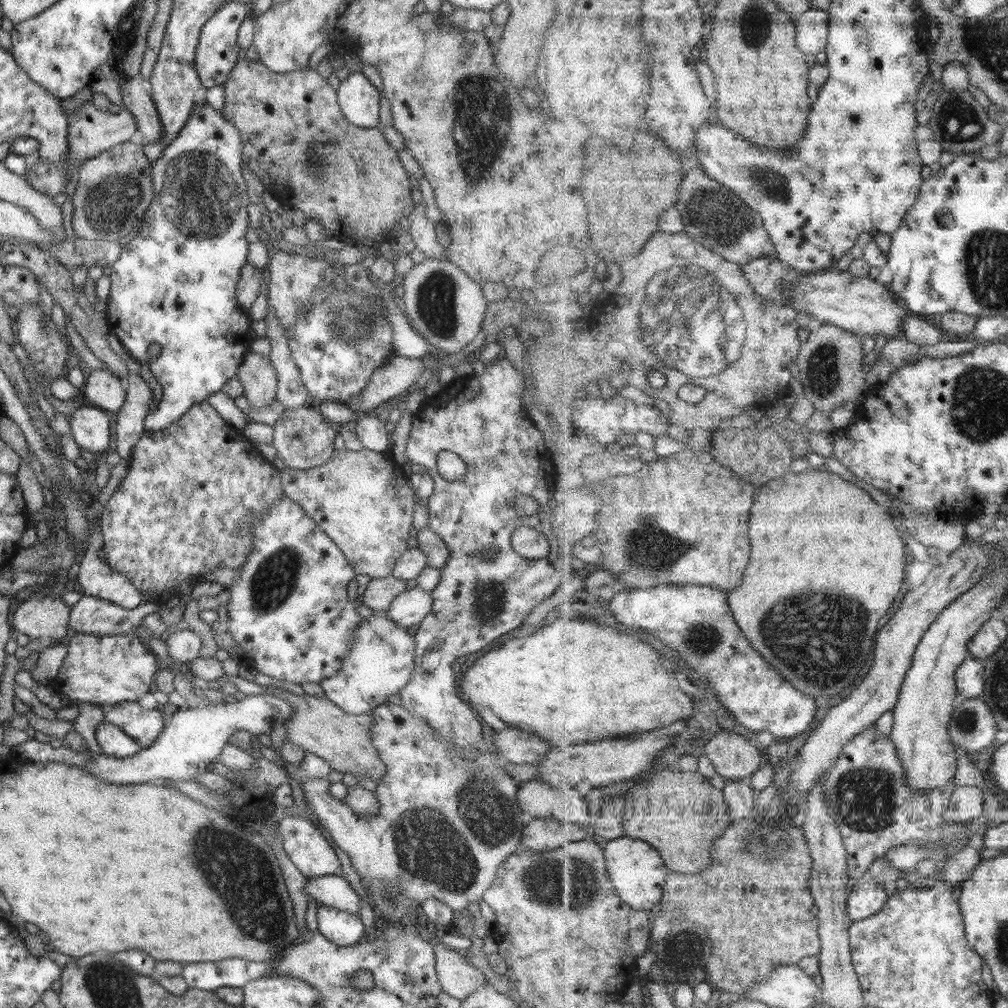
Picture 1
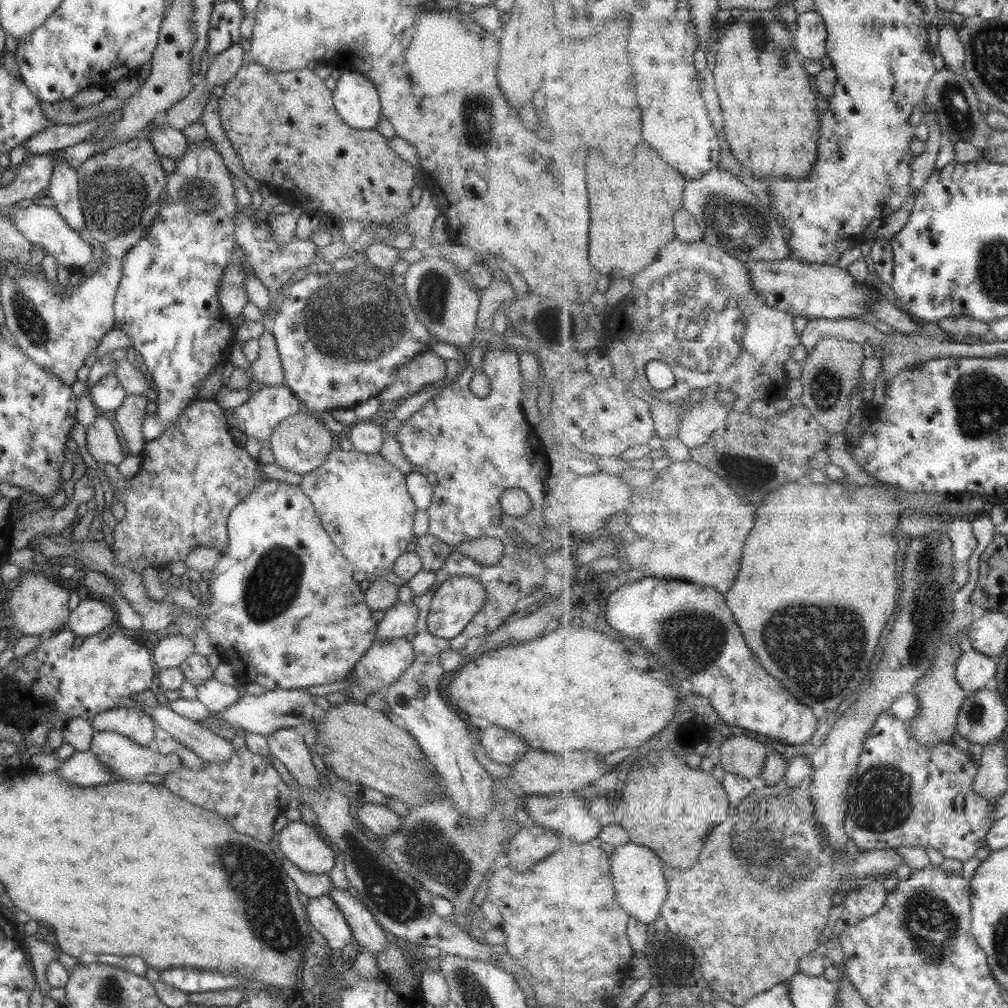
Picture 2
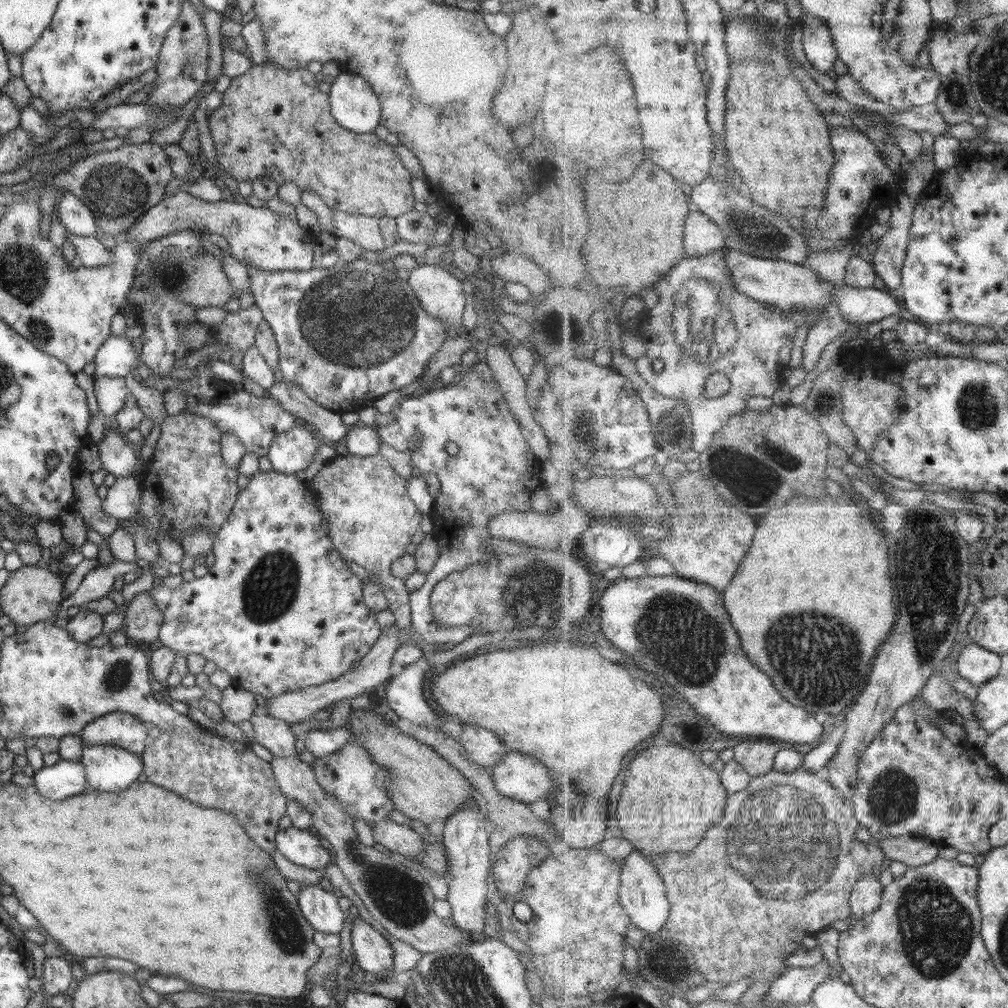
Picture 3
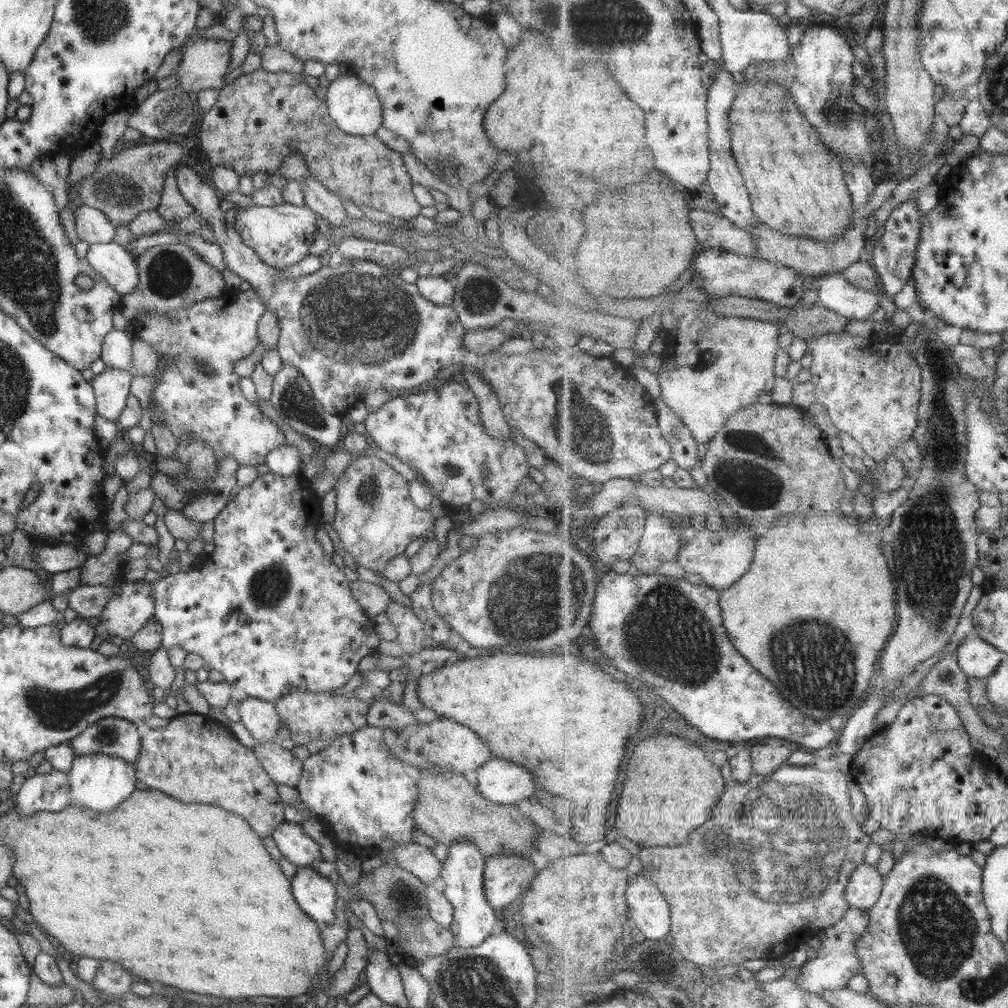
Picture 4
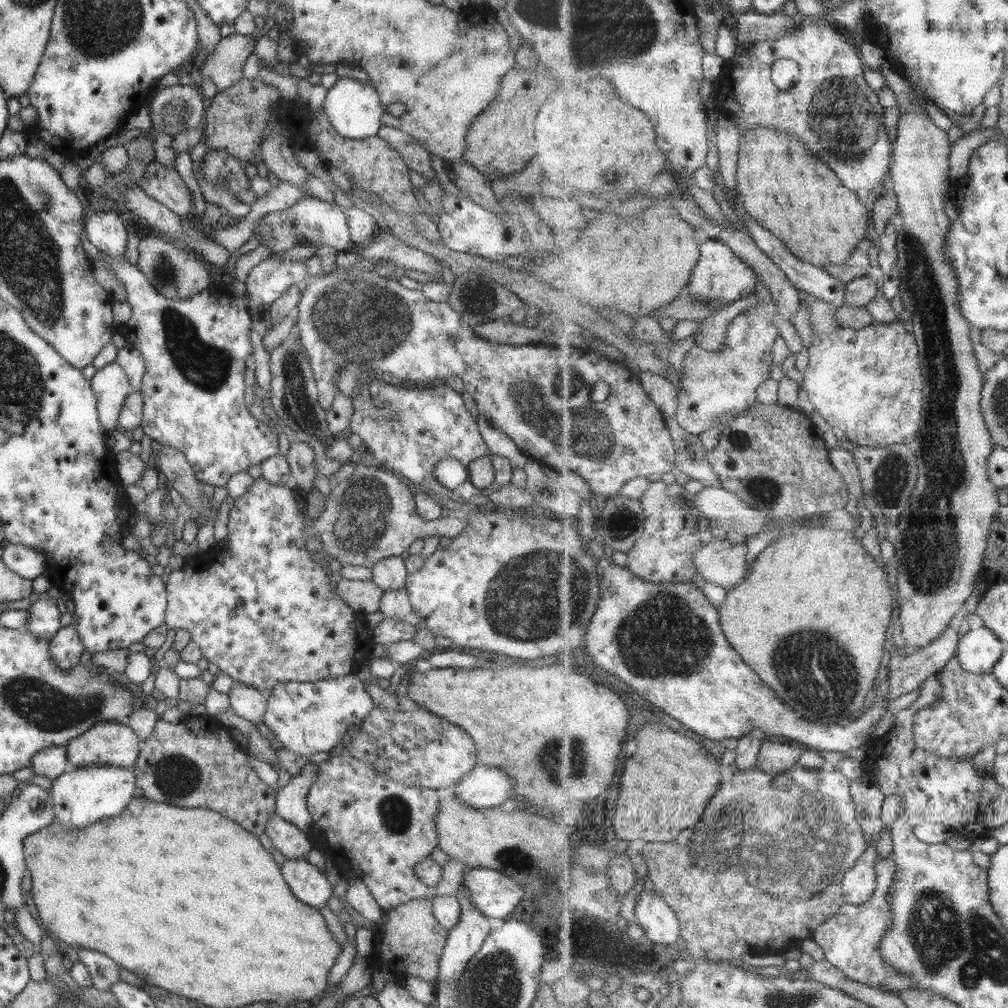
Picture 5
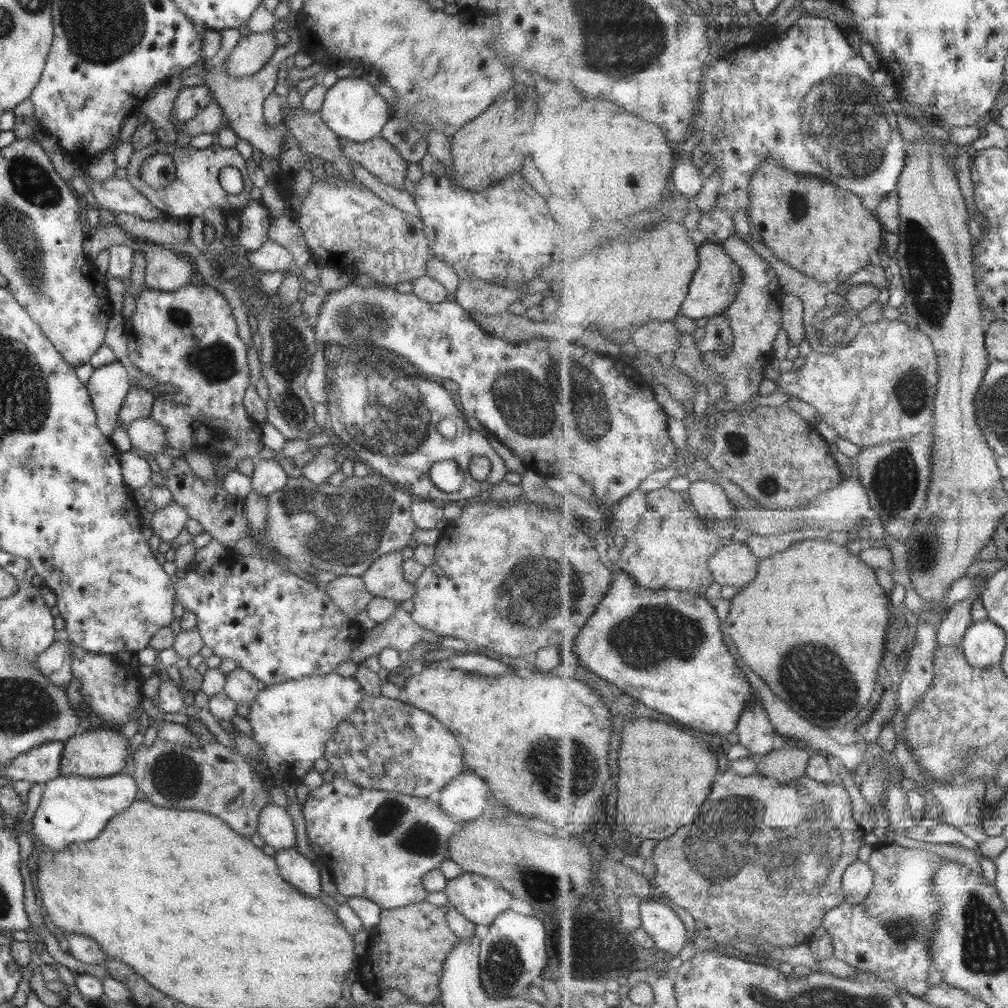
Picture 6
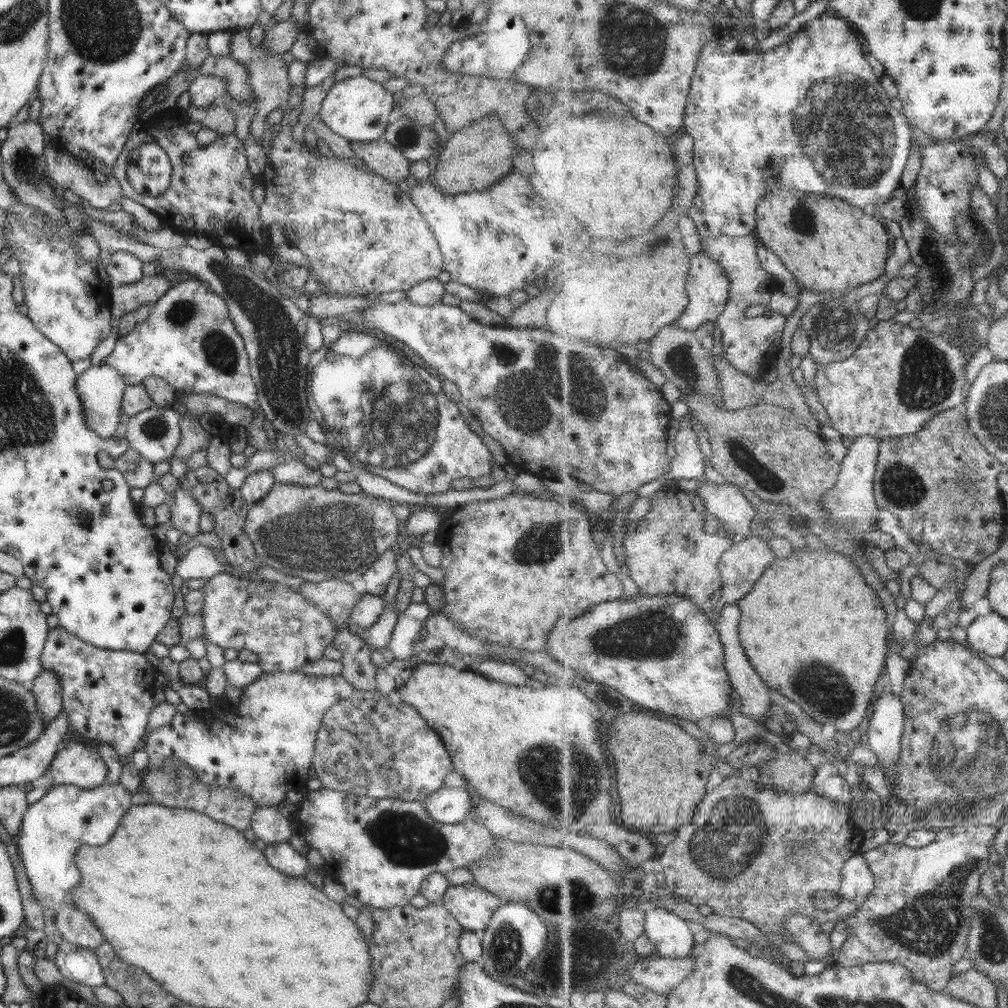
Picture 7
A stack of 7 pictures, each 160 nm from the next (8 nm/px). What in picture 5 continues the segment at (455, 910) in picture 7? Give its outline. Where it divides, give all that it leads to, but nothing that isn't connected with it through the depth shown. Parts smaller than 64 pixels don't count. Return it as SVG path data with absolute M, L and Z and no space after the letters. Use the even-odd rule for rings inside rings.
M483 867L465 870L461 885L475 908L487 918L506 918L525 891L511 877Z

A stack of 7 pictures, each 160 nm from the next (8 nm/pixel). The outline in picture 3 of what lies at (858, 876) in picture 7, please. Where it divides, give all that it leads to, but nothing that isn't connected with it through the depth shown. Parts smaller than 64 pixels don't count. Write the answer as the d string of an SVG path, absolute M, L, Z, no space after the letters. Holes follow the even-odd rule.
M871 874L859 880L855 884L850 898L851 915L860 920L878 910L882 903L885 885L886 883L883 880L876 880Z

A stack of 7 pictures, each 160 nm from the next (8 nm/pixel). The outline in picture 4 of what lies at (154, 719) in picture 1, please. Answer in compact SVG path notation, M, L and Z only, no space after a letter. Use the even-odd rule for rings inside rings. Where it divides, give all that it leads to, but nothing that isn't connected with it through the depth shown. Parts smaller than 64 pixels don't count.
M105 717L87 725L69 741L75 757L105 754L134 764L141 748L136 723L117 717Z

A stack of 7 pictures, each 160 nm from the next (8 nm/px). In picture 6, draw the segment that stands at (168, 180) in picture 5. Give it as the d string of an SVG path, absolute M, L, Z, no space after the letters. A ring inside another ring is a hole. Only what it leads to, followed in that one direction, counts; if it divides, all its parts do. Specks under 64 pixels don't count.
M215 142L210 143L203 149L195 149L191 146L186 148L177 148L173 145L163 145L161 143L153 143L138 152L133 152L130 161L126 166L126 179L133 188L136 188L155 208L158 208L163 216L174 219L190 221L194 216L202 216L206 208L220 208L224 216L229 212L237 212L243 210L244 206L251 201L249 191L252 184L248 177L248 163L241 158L237 150L233 148L221 148ZM154 154L167 154L171 157L174 164L174 179L167 183L164 187L154 189L140 179L139 167L143 161ZM233 167L236 168L243 177L243 190L239 194L227 194L225 190L221 190L218 183L218 172L220 168Z

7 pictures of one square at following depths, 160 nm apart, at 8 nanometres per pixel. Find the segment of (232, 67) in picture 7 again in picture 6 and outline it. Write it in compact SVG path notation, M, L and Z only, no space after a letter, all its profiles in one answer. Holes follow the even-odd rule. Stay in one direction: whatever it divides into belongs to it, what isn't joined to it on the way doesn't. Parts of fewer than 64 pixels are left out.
M287 28L287 36L289 37L289 42L285 46L277 47L277 50L275 50L265 66L249 77L241 79L227 77L221 67L218 67L217 70L204 70L201 75L203 85L212 92L213 101L222 108L222 114L227 118L228 126L237 136L237 140L247 142L252 149L259 151L263 156L277 160L278 154L281 153L281 148L285 144L285 137L289 134L283 122L279 126L275 126L275 128L270 128L265 123L261 115L261 105L265 97L273 92L280 62L302 48L301 37L297 28Z

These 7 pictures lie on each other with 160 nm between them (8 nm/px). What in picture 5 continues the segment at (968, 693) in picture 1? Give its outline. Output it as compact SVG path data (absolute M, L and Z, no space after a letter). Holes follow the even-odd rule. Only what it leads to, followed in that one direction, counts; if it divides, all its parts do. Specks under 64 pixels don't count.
M984 625L971 629L960 638L956 657L969 672L987 674L994 672L995 665L1002 658L1006 644L995 632Z

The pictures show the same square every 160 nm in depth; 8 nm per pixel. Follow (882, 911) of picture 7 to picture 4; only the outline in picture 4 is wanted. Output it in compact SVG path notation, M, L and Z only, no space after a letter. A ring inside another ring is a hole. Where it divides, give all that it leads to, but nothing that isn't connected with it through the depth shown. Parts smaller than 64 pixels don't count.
M850 906L846 915L837 924L819 933L818 937L821 942L819 956L813 960L808 959L802 966L800 988L822 996L827 990L835 991L846 988L850 978L863 974L863 965L861 965L861 958L857 957L856 944L867 930L869 923L869 909L861 910Z

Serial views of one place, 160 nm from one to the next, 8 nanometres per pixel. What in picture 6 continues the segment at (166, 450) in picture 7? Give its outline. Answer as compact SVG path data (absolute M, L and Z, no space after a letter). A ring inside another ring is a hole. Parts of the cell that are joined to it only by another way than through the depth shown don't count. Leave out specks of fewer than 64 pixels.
M148 417L130 422L125 432L130 440L130 446L139 448L141 452L163 453L163 446L168 446L162 426L155 424Z

